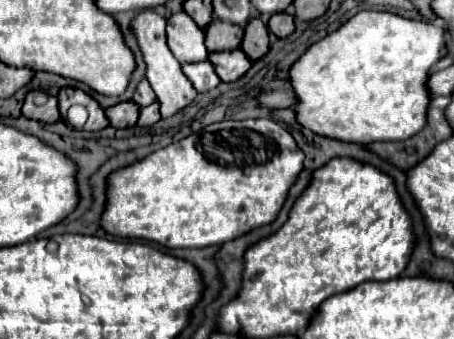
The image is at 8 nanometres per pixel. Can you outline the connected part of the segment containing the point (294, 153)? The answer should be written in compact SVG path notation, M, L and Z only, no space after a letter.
M272 119L218 121L200 133L152 151L148 157L112 171L106 179L106 209L100 227L116 237L156 241L170 249L222 245L276 219L290 185L302 171L304 153L292 135Z

